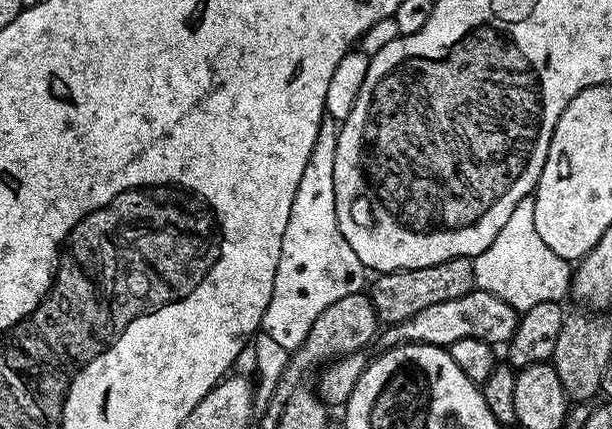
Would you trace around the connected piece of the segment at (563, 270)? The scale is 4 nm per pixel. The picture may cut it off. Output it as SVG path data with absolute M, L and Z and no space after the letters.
M532 196L525 197L511 211L511 219L503 223L503 231L495 235L495 243L478 257L472 258L475 267L475 286L486 293L503 299L518 313L525 312L536 303L561 301L571 289L571 265L564 261L535 231L535 203Z

